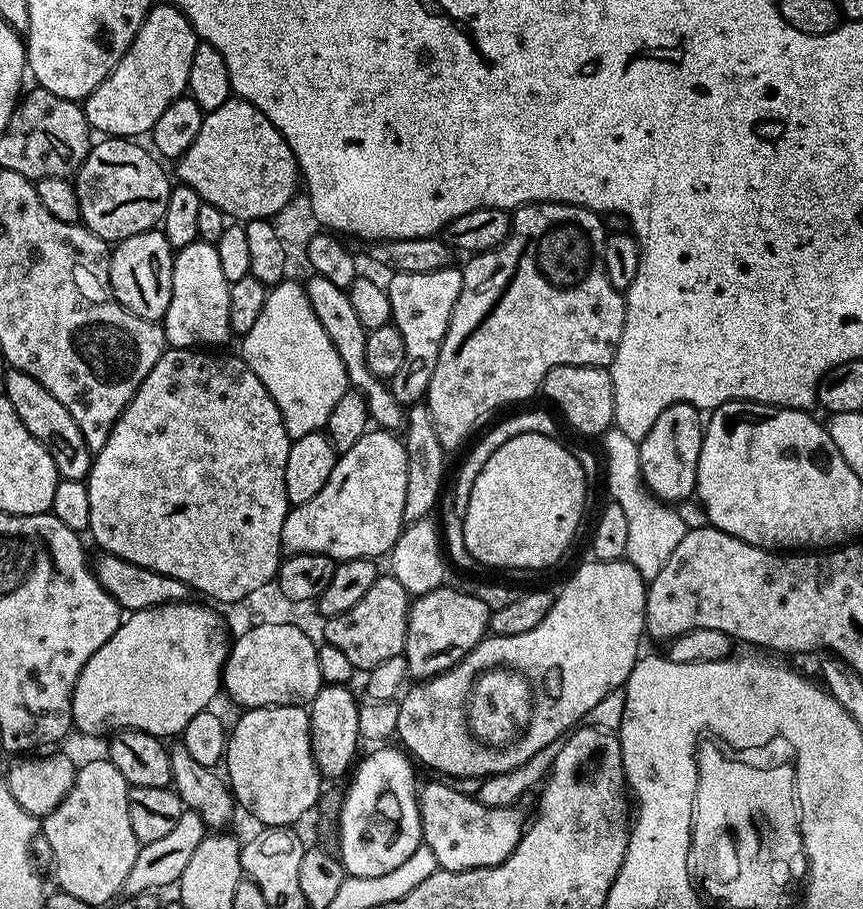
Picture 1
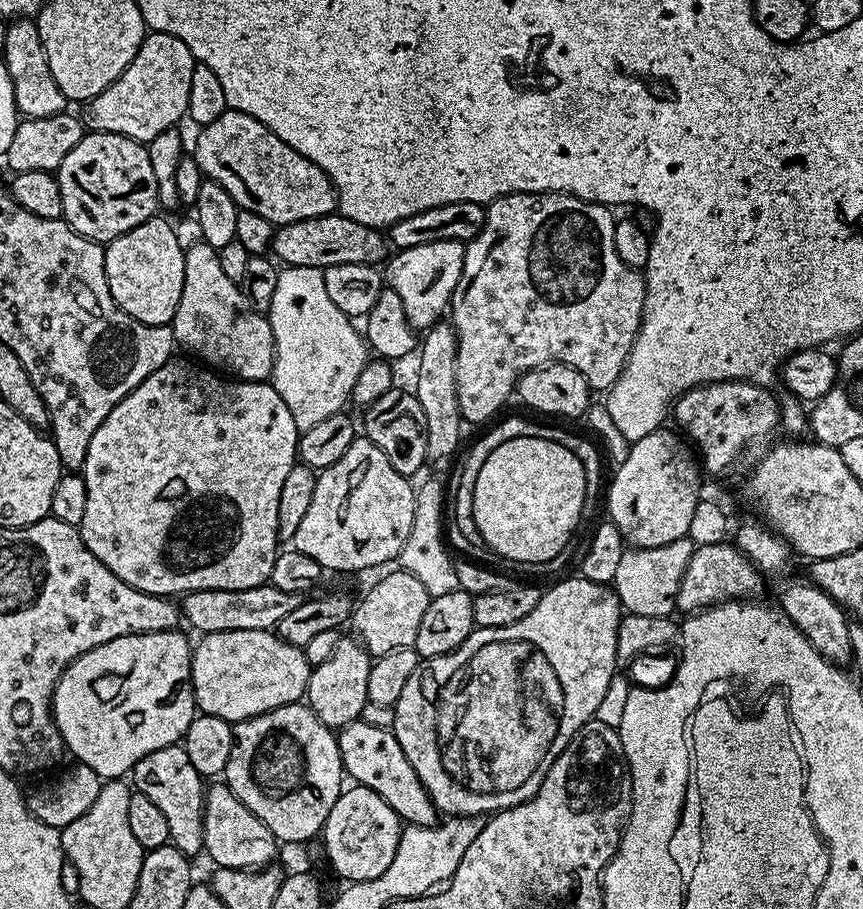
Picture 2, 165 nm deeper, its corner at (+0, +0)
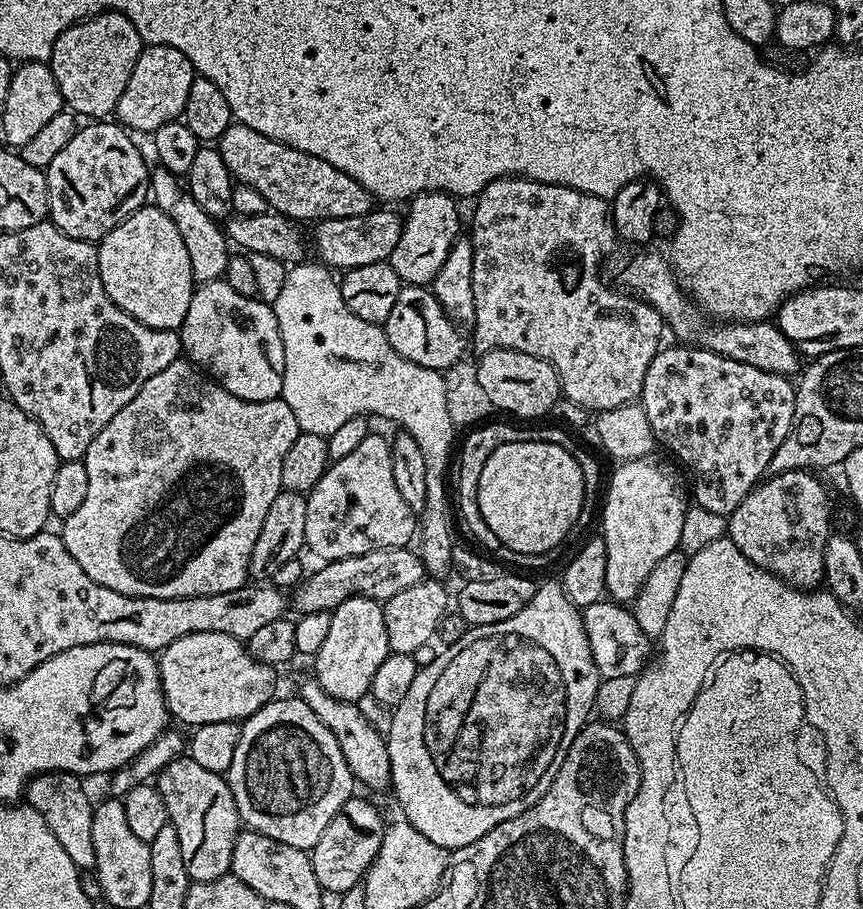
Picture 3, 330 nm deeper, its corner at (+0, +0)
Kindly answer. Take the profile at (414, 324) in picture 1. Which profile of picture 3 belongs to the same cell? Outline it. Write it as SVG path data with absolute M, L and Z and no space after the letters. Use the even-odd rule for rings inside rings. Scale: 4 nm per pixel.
M424 192L407 205L408 216L406 212L403 217L404 229L398 238L398 246L394 246L390 261L394 274L398 274L401 282L428 286L438 270L442 270L442 262L446 262L450 246L454 246L461 235L460 212L456 204L457 201L446 192Z

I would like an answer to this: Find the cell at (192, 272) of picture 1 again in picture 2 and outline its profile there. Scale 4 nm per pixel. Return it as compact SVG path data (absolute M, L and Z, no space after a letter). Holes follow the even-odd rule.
M189 243L184 253L182 298L178 298L178 310L170 325L173 341L193 352L188 354L197 361L223 370L237 380L267 381L276 357L274 334L267 315L255 312L250 302L246 302L239 284L226 278L219 251L206 243L195 243Z

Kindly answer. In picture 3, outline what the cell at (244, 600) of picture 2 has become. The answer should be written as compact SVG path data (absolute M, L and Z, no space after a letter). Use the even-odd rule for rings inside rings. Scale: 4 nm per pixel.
M386 546L378 550L370 550L366 554L358 554L341 560L329 560L319 565L316 573L309 575L291 593L290 604L297 608L297 613L331 612L346 598L365 596L371 600L386 601L394 598L394 594L414 586L425 579L424 563L411 547Z

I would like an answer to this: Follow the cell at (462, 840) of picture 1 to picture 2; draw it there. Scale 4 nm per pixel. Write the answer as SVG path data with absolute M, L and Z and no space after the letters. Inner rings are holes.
M359 719L339 729L338 739L345 773L351 779L353 776L356 779L353 781L359 787L374 790L374 794L378 794L378 798L382 798L382 802L386 802L386 806L390 806L390 810L394 810L394 814L398 814L405 825L430 826L437 823L438 813L432 804L432 797L428 795L426 786L422 786L414 766L410 766L392 731L370 726Z

